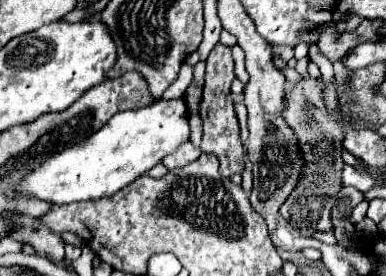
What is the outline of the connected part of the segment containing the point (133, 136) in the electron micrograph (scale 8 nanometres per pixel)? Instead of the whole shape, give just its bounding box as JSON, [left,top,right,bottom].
[17,98,189,204]

